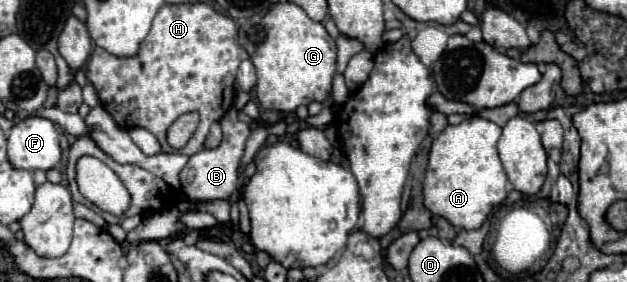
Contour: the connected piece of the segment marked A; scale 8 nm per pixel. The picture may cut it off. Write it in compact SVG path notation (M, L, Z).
M468 118L458 126L446 126L430 148L430 162L422 184L423 204L446 218L452 226L476 230L482 226L494 206L506 198L506 172L498 156L498 138L502 128L484 118Z

